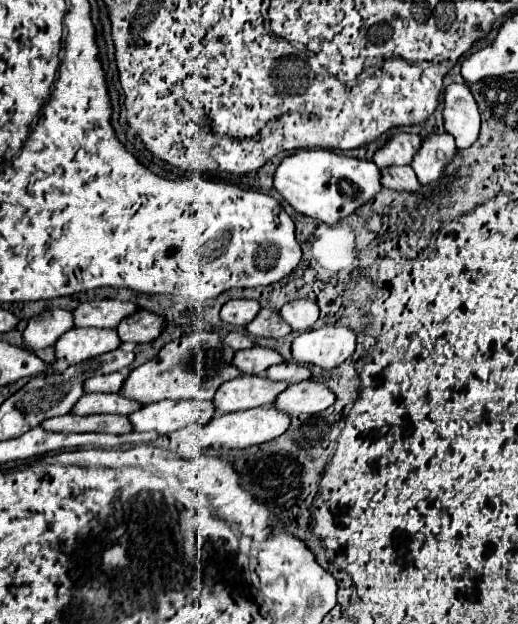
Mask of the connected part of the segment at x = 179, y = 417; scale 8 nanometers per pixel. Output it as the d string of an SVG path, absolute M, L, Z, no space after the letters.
M162 400L156 404L142 406L128 418L136 432L154 430L158 434L168 434L186 426L206 426L212 420L214 412L216 412L214 402Z

